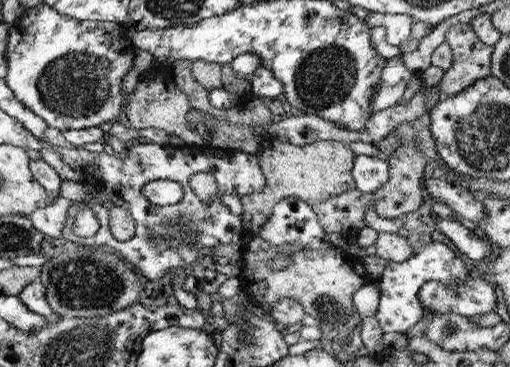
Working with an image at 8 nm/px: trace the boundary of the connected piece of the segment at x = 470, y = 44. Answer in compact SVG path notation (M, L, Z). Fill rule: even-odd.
M469 23L451 26L445 42L451 48L452 62L435 86L441 93L441 99L457 95L478 79L492 75L490 61L493 46L485 45L478 39Z

